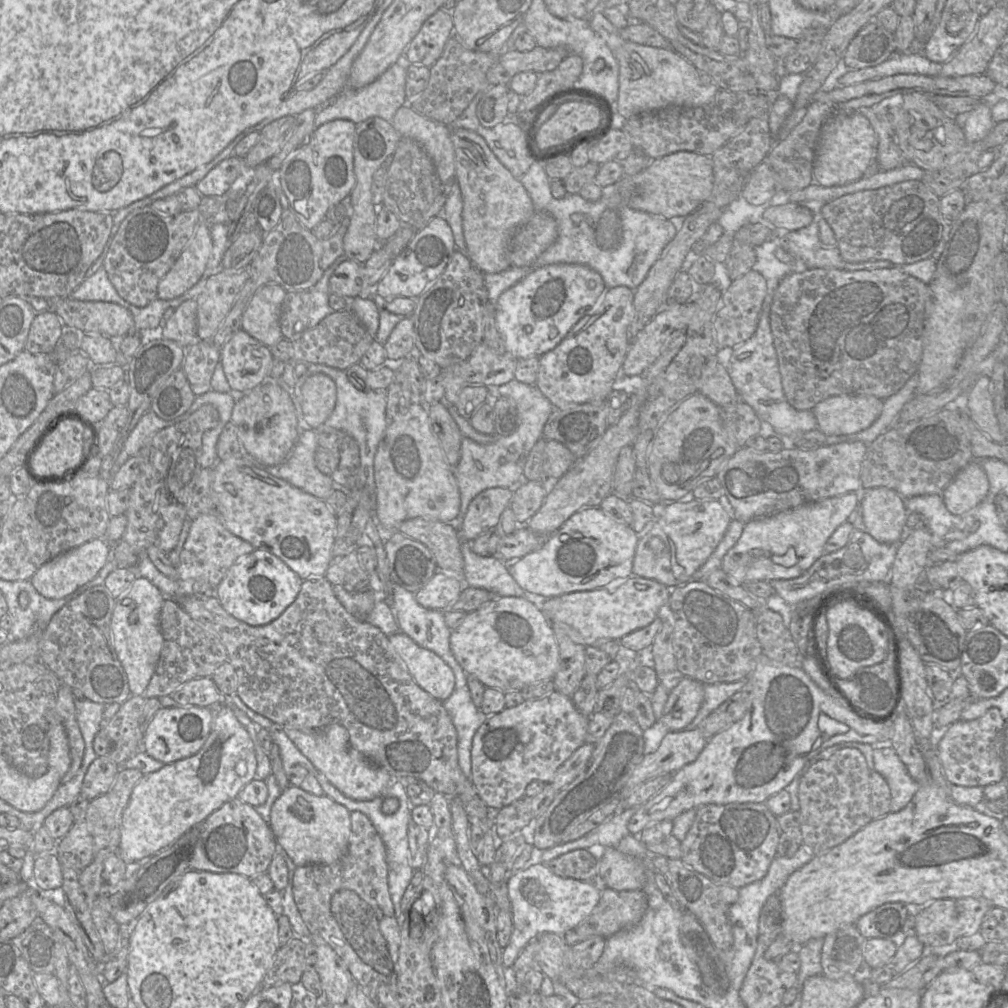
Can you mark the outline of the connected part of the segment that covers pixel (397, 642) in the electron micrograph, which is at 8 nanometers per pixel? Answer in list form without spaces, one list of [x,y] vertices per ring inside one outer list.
[[[401,631],[387,636],[391,649],[396,652],[415,682],[434,698],[444,701],[455,688],[452,669],[434,652],[420,647]]]

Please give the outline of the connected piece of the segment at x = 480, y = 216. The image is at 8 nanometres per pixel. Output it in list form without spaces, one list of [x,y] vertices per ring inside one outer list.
[[[451,128],[451,140],[455,152],[455,180],[463,200],[467,256],[483,273],[499,273],[511,266],[510,240],[536,212],[533,202],[521,181],[498,160],[481,136],[463,128]]]

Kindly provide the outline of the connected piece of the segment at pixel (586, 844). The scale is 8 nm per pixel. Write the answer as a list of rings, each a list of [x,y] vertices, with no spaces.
[[[619,807],[617,812],[611,818],[583,837],[546,850],[541,850],[543,864],[577,849],[588,850],[596,845],[601,845],[603,847],[617,847],[619,842],[629,835],[627,825],[638,808],[639,807],[623,809],[622,807]]]

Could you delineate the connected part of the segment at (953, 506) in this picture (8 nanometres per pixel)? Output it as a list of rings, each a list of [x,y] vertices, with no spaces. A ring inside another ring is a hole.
[[[977,460],[961,469],[942,491],[948,511],[961,515],[977,506],[989,492],[987,475]]]

